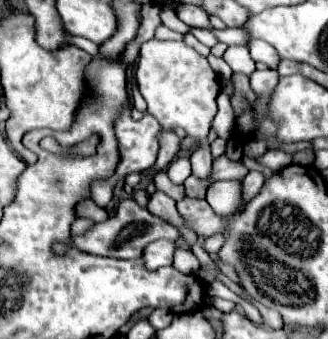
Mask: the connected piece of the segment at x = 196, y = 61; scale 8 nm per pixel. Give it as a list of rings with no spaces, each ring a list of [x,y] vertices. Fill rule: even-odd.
[[[152,37],[140,47],[140,61],[136,71],[138,87],[148,103],[148,113],[166,129],[174,131],[182,127],[190,137],[200,141],[192,153],[192,175],[198,179],[210,179],[210,147],[206,143],[210,123],[216,115],[216,95],[220,89],[218,75],[208,65],[208,59],[190,49],[184,41],[160,41]]]

